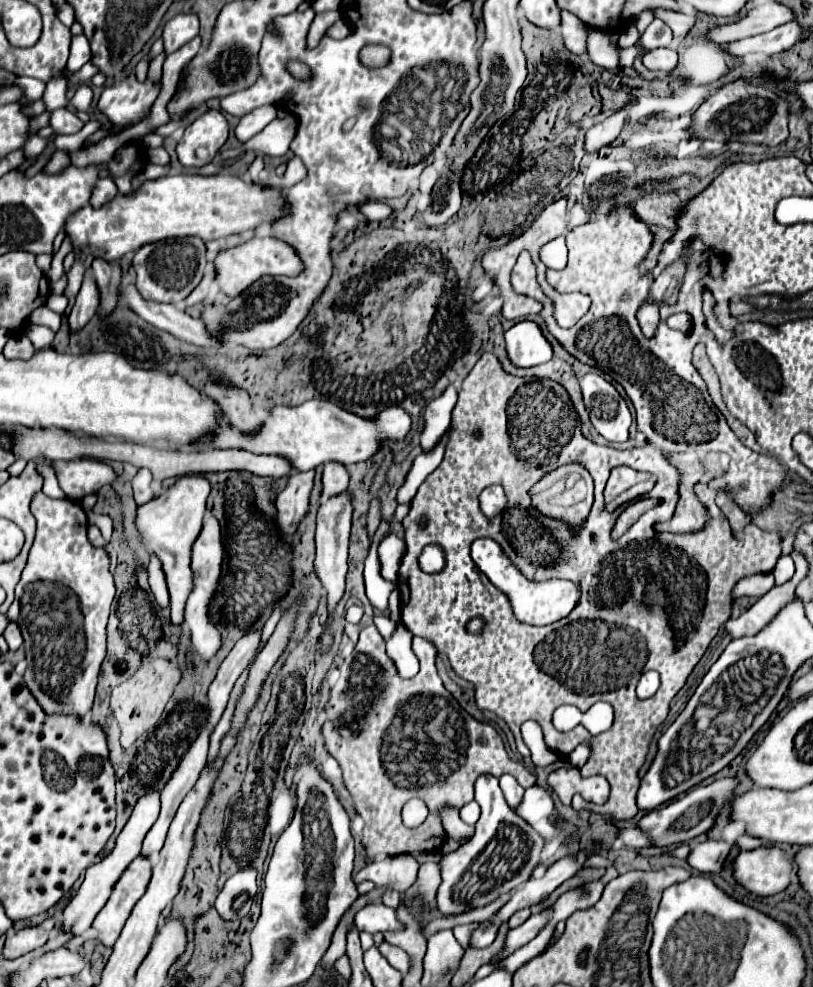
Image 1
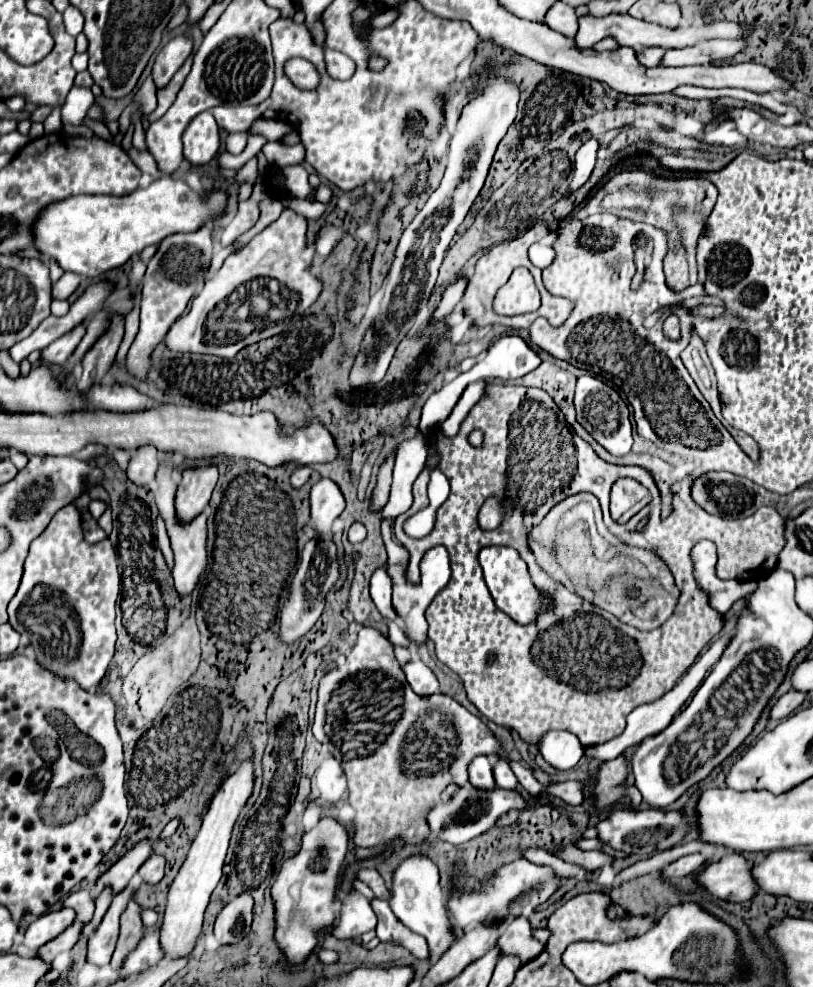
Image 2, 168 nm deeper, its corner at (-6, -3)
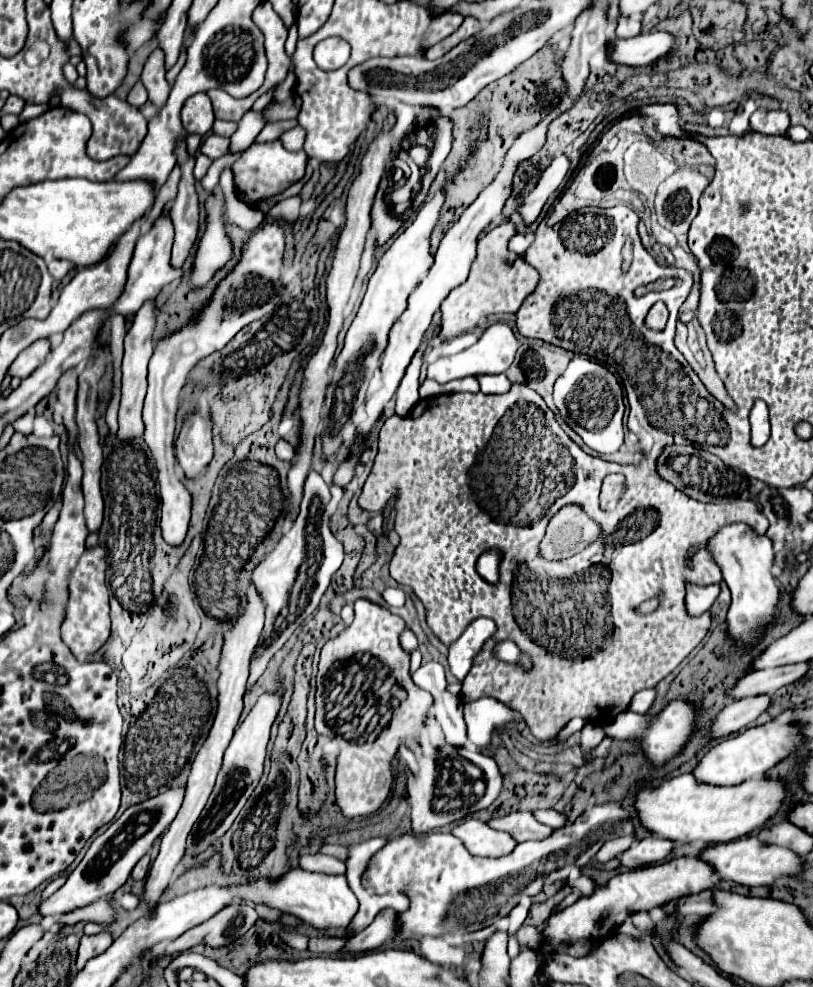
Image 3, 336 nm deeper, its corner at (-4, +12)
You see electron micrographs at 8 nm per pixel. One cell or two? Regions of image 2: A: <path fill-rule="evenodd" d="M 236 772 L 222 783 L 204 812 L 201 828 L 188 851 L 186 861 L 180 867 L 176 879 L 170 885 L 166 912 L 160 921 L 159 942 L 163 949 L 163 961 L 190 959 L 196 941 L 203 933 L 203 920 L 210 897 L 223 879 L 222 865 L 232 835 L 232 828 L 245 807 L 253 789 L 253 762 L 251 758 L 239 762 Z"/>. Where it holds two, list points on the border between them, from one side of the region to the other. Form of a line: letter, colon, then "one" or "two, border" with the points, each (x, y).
A: one

